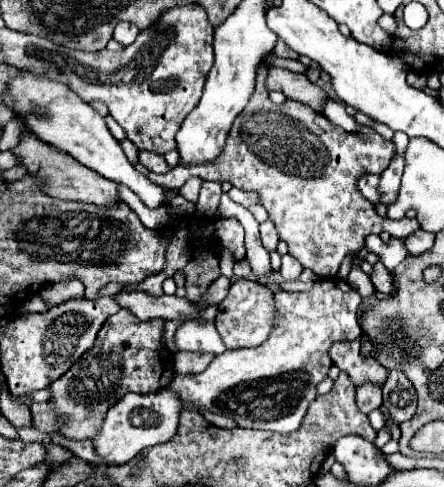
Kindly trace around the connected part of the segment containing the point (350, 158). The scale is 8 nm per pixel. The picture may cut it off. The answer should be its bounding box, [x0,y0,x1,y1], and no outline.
[134,65,418,277]

